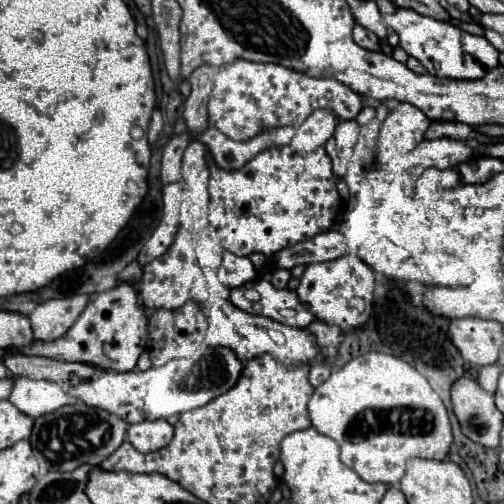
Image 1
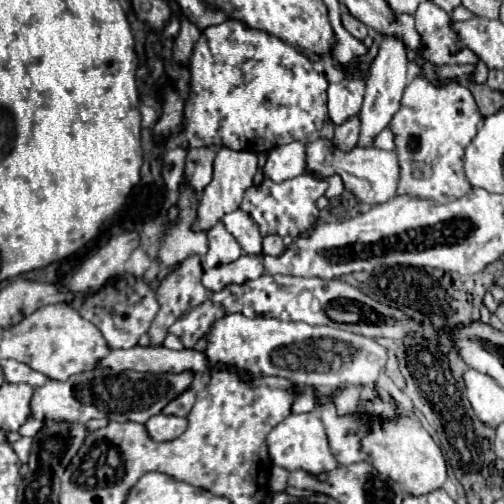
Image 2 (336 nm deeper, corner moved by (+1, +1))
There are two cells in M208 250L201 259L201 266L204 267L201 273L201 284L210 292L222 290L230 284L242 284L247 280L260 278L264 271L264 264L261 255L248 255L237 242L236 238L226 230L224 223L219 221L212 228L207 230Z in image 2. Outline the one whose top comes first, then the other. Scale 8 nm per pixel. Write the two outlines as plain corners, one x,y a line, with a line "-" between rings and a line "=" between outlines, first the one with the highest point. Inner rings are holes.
221,221
207,230
207,238
208,250
201,259
201,266
205,269
228,264
233,260
238,260
243,255
239,242
226,230
=
243,253
238,260
233,260
228,264
216,265
215,268
204,268
201,273
201,284
210,292
217,291
230,284
242,284
247,280
260,278
264,273
264,264
260,254

